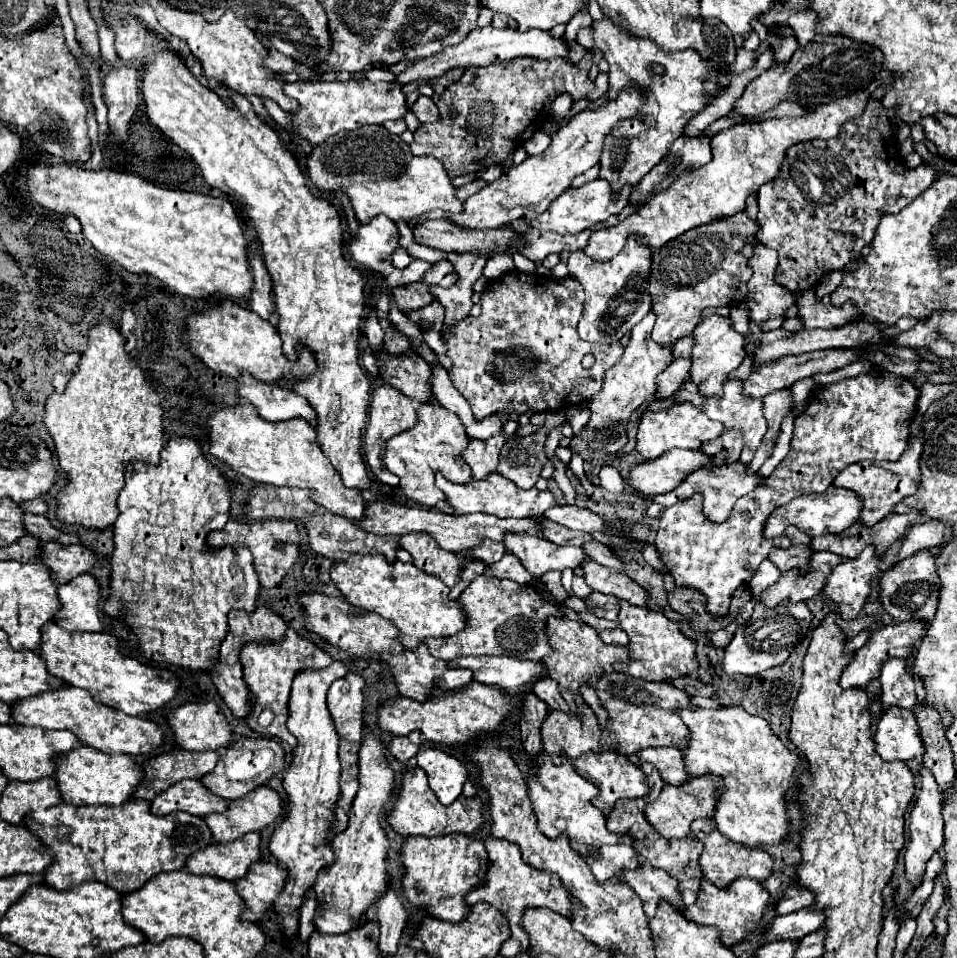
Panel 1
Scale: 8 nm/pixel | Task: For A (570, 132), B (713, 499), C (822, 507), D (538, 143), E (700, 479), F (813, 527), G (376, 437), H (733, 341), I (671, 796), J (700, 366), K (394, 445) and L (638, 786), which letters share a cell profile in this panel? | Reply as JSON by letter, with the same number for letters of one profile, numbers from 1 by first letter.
{"A":1,"B":2,"C":3,"D":4,"E":2,"F":3,"G":5,"H":6,"I":7,"J":6,"K":8,"L":9}

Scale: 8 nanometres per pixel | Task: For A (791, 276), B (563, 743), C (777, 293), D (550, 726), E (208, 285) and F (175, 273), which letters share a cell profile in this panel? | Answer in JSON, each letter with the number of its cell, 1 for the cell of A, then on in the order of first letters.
{"A":1,"B":2,"C":3,"D":2,"E":4,"F":4}

